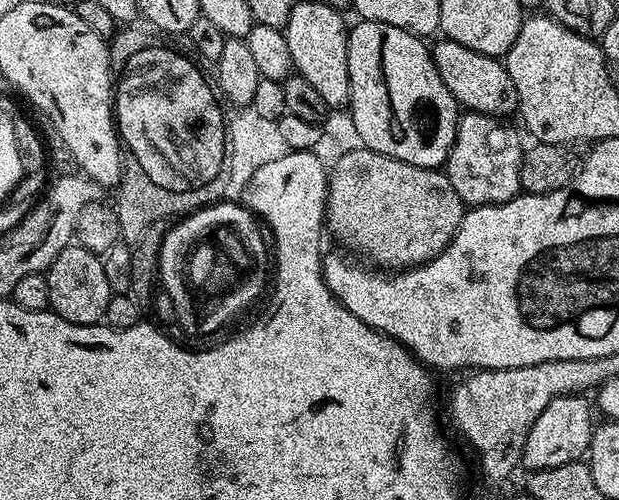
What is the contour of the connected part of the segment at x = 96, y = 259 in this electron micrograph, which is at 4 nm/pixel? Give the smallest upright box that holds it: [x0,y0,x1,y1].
[44,243,112,325]

